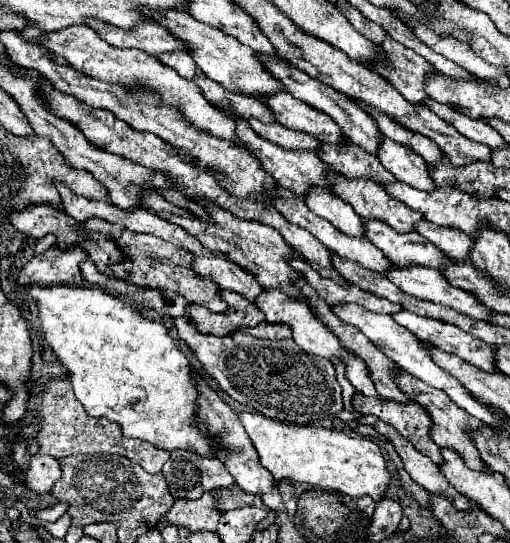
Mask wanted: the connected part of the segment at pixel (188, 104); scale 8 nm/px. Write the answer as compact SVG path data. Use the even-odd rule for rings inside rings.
M74 24L56 32L48 32L36 38L36 44L54 52L56 56L66 58L70 66L76 66L76 70L84 70L86 74L92 74L92 78L104 78L104 82L124 82L126 86L132 86L132 82L144 82L152 90L160 90L160 94L164 94L164 102L168 102L170 106L180 106L180 110L188 114L188 120L196 122L196 126L200 126L202 130L208 130L208 134L220 134L220 138L228 138L236 142L236 138L232 138L230 118L226 118L216 106L212 106L200 94L200 90L192 86L192 82L180 78L174 70L168 70L168 66L162 66L158 58L144 54L142 50L136 50L136 48L116 50L116 46L108 46L108 42L104 42L96 34L96 30L92 30L86 24Z

